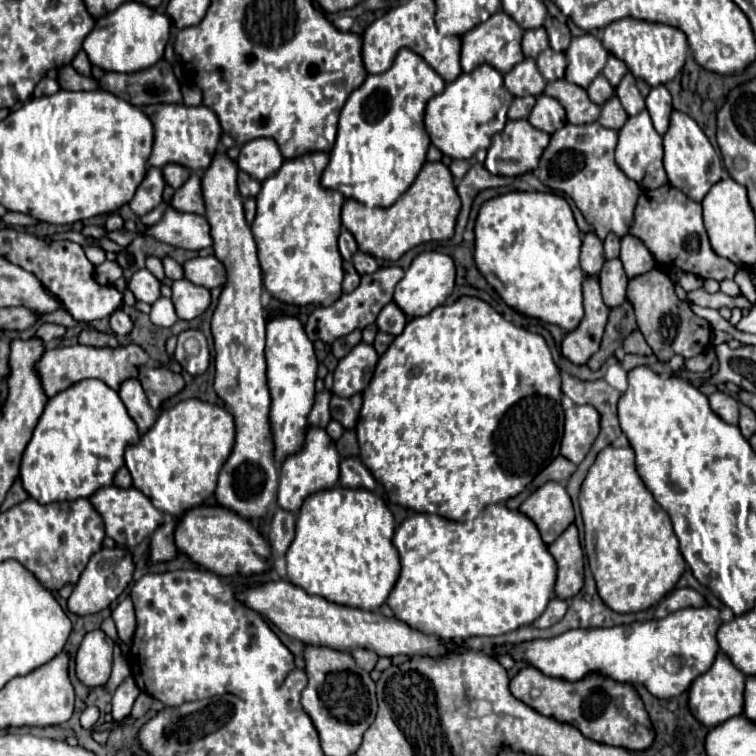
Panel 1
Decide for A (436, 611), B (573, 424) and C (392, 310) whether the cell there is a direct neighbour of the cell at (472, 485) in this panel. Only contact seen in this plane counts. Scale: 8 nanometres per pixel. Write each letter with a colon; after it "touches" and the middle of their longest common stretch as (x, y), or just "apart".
A: touches (454, 519)
B: touches (563, 431)
C: touches (402, 331)

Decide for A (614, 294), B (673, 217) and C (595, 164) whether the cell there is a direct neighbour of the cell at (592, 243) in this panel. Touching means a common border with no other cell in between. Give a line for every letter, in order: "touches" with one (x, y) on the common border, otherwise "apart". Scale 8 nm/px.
A: touches (601, 268)
B: apart
C: touches (597, 235)

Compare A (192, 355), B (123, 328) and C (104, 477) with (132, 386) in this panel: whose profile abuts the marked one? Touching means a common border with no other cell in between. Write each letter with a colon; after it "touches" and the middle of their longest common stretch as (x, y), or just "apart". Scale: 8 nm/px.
A: apart
B: apart
C: touches (128, 413)

